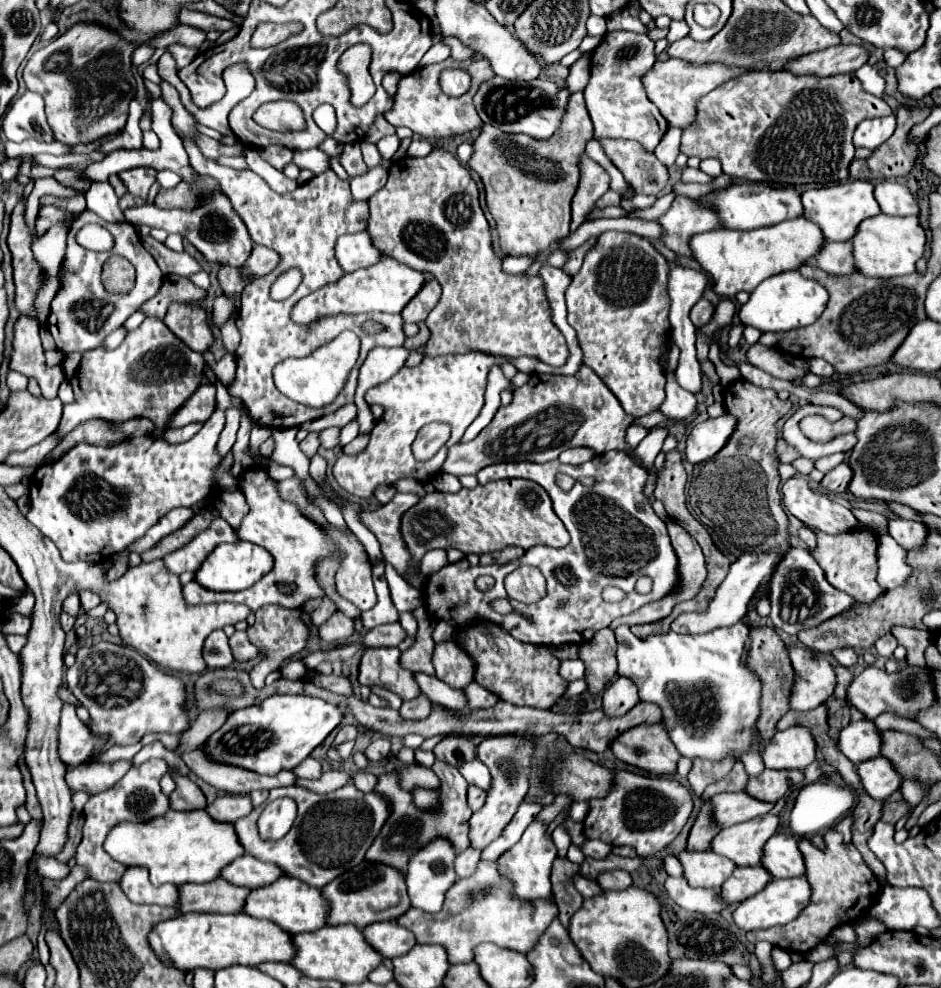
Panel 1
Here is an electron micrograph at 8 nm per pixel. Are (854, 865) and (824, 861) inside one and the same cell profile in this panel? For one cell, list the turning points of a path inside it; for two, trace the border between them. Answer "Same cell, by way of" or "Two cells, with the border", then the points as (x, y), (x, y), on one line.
Same cell, by way of (839, 865)

